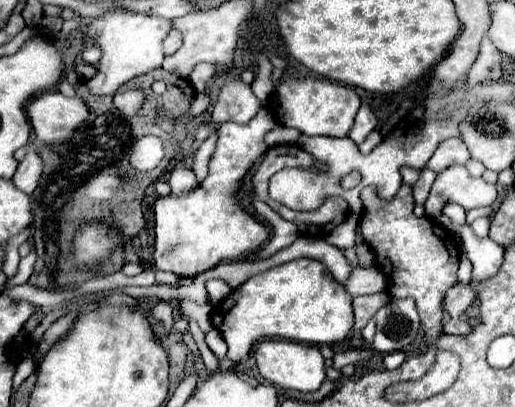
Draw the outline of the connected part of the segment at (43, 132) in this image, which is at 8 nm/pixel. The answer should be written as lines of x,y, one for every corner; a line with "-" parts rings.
47,91
27,105
27,115
39,141
45,145
61,145
87,119
87,105
79,97
69,99
59,91

